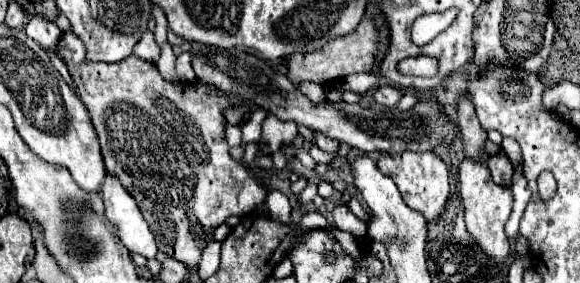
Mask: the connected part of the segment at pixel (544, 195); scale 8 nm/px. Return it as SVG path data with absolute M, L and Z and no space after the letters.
M548 171L542 172L538 178L538 192L541 198L543 200L552 198L556 190L557 183L554 176Z

